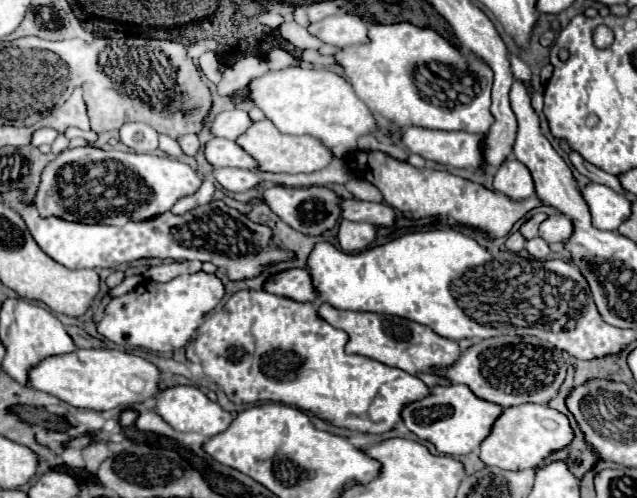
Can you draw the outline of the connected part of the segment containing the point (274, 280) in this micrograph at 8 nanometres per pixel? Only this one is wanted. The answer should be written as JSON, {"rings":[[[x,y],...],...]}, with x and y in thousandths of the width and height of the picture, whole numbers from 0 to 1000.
{"rings":[[[458,536],[458,540],[433,544],[414,564],[414,580],[421,588],[443,592],[443,596],[474,604],[474,608],[496,604],[496,584],[490,576],[490,564],[480,540]]]}

